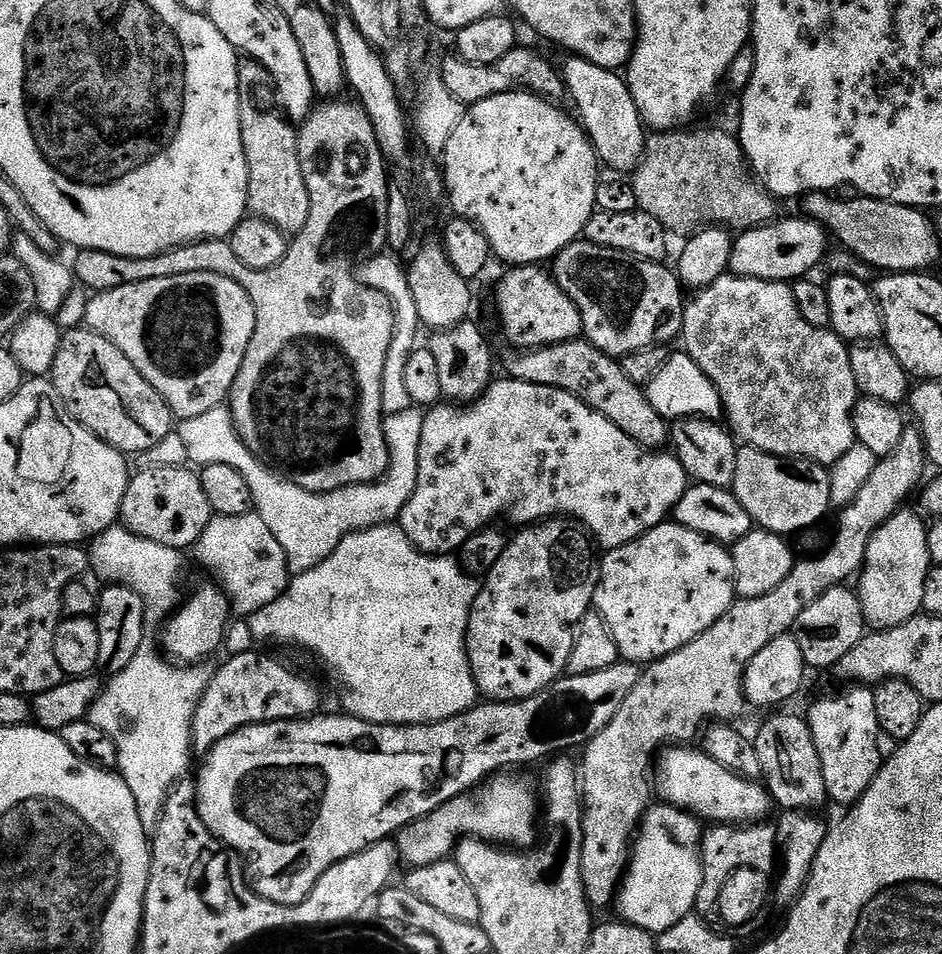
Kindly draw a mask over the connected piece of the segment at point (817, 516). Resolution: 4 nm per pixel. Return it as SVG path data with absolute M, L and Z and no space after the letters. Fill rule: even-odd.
M751 446L738 451L738 466L734 466L732 492L742 502L742 510L750 514L753 525L768 532L789 534L816 524L832 508L829 469L812 460L790 456L775 456Z

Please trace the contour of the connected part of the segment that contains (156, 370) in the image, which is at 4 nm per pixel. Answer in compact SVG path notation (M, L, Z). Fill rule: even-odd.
M220 272L178 274L178 278L150 278L150 282L134 282L130 286L118 286L118 290L106 290L89 295L82 324L90 331L102 334L102 338L114 342L114 346L118 346L118 350L122 350L122 354L126 354L126 358L130 358L130 362L134 362L134 370L138 370L138 374L142 374L142 378L146 378L146 382L150 382L150 386L154 386L154 390L158 390L158 394L162 394L162 398L170 406L173 417L189 420L198 418L198 414L206 414L206 410L221 407L231 397L232 387L238 378L238 370L246 358L246 350L256 333L256 311L254 302L250 302L247 290Z

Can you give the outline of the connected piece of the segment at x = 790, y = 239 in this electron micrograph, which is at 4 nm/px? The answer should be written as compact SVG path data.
M780 218L775 222L761 224L759 228L741 231L732 241L732 253L728 263L731 275L755 280L796 282L812 274L812 271L822 264L829 251L830 236L824 225L818 221L809 218L801 219Z

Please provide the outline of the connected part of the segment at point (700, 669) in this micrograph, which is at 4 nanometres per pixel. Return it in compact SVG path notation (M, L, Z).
M916 426L905 427L904 433L902 434L902 442L898 442L898 446L896 447L895 450L892 451L892 453L890 455L885 456L885 457L880 458L880 459L877 459L876 465L874 466L874 470L870 474L870 478L866 478L866 486L862 486L862 490L860 490L858 492L855 500L853 500L852 503L846 505L846 507L844 507L842 509L839 509L837 516L840 516L840 517L838 517L836 520L836 537L833 538L832 545L830 545L829 548L826 549L824 553L821 554L821 556L816 556L813 558L813 560L797 559L795 561L795 563L793 563L793 565L792 565L792 569L790 570L790 574L786 574L786 578L782 578L782 582L778 582L778 586L774 586L774 590L770 590L770 594L762 594L758 598L746 598L745 600L737 599L735 602L732 603L731 606L728 607L728 609L726 610L726 614L722 614L722 618L718 618L718 622L714 622L714 626L710 626L710 630L702 630L702 634L698 634L698 638L694 638L694 642L686 642L686 646L682 646L682 650L674 650L674 654L670 654L669 656L667 656L666 658L662 658L661 660L652 661L651 664L647 665L647 667L645 667L643 669L643 671L641 671L640 677L638 678L638 686L634 686L634 690L630 690L630 694L626 694L626 702L622 702L622 706L618 706L618 714L614 714L614 718L610 718L610 726L606 726L606 730L602 730L601 732L598 733L598 735L595 738L593 738L593 740L589 740L587 744L583 745L582 751L579 753L579 755L581 754L580 764L579 764L579 760L578 760L578 796L579 796L579 799L582 801L582 808L583 808L583 804L584 804L584 817L582 817L580 820L580 853L578 853L578 859L580 862L580 873L582 874L582 882L584 883L584 895L587 897L589 905L591 905L591 907L593 909L599 910L599 908L606 907L607 904L609 907L609 905L611 905L613 903L613 901L615 901L616 894L617 894L617 891L618 891L618 889L619 889L619 887L623 881L624 874L628 870L628 866L630 863L630 849L633 847L633 844L634 844L634 833L637 831L638 825L639 825L644 813L648 811L650 805L653 803L653 800L654 800L654 784L653 784L653 781L650 779L650 773L653 771L654 757L657 755L657 753L659 753L661 750L667 749L669 746L688 746L688 745L691 745L693 743L693 741L695 741L692 739L694 739L695 736L697 739L697 737L699 737L701 735L702 729L709 722L732 722L732 721L735 721L735 719L734 719L735 716L738 715L739 712L743 710L743 708L746 708L746 701L744 698L744 675L746 674L746 666L750 666L750 662L754 662L754 657L756 657L756 655L758 655L764 649L764 647L770 646L770 642L774 642L774 638L778 638L779 636L789 635L789 633L791 633L793 631L793 629L795 629L796 623L798 622L798 614L802 614L802 610L806 610L806 606L810 606L822 594L826 594L826 590L830 590L831 588L839 588L841 586L847 585L849 583L848 579L850 579L852 575L853 575L852 576L852 579L853 579L853 577L855 577L857 575L857 573L859 573L861 571L861 569L863 569L864 559L866 558L866 550L870 546L870 538L872 537L872 535L874 535L878 531L878 529L880 529L880 527L882 527L884 525L884 523L886 523L888 521L889 517L891 517L893 515L893 513L895 513L901 506L907 505L904 503L906 503L907 500L911 498L912 491L914 491L913 492L913 496L914 496L914 493L917 491L917 489L919 489L921 487L922 481L925 479L924 468L926 469L926 457L924 455L924 439L922 438L922 434L920 433L919 427L916 427Z

